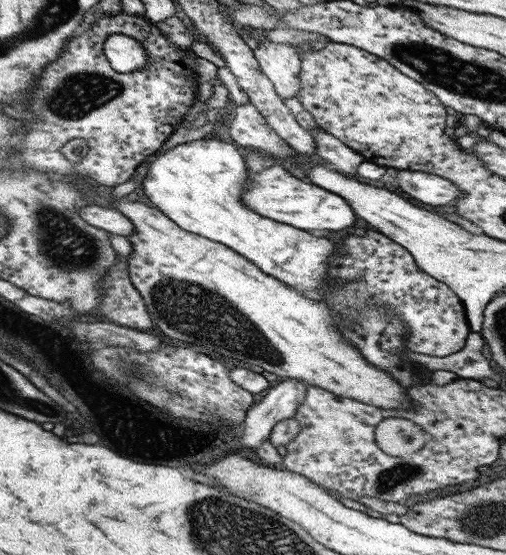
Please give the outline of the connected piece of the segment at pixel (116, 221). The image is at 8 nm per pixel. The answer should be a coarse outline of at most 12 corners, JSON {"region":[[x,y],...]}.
{"region":[[91,204],[78,208],[91,226],[128,236],[134,226],[116,207]]}

